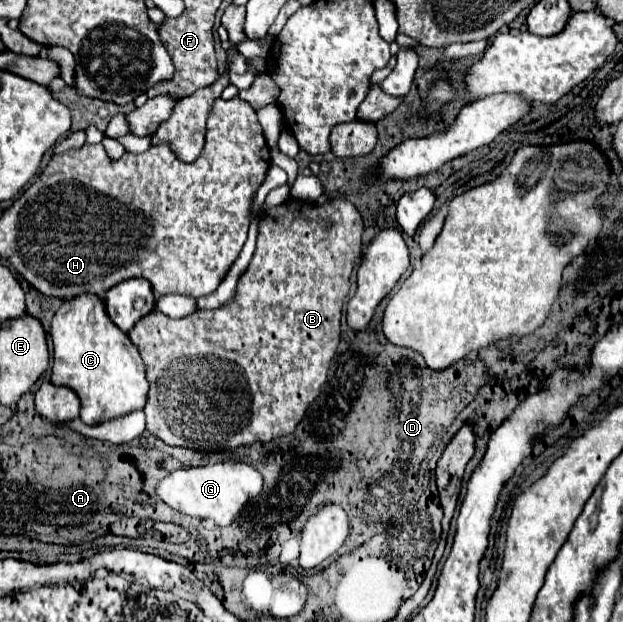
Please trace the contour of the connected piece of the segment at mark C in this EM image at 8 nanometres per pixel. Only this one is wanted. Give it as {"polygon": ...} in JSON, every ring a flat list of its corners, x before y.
{"polygon":[[81,294,81,298,65,300,53,316,51,338,55,346,51,382,77,392,81,398,81,420,85,424,107,422,145,406,149,392,145,364,137,346,113,324,99,296]]}

